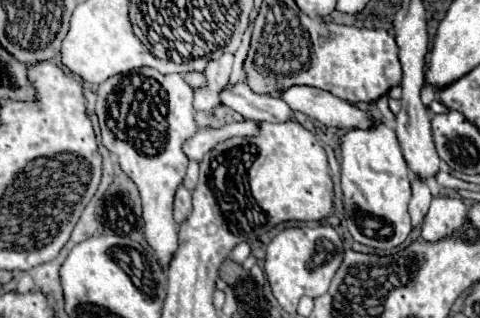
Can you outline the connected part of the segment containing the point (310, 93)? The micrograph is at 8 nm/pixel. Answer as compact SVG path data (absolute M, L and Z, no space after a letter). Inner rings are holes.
M294 87L282 93L282 99L300 113L320 121L326 127L338 129L372 129L376 125L376 117L370 111L362 111L332 93L326 93L316 87Z

